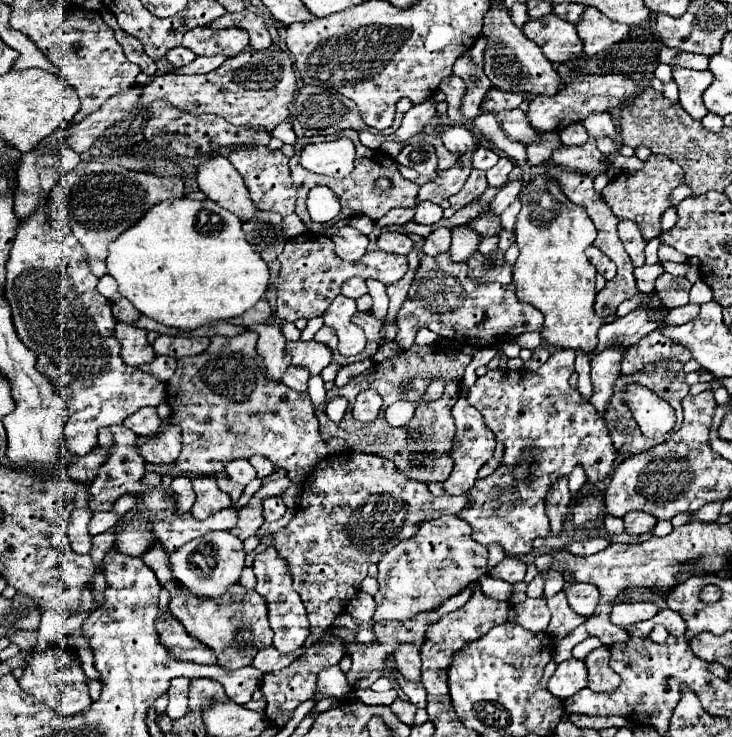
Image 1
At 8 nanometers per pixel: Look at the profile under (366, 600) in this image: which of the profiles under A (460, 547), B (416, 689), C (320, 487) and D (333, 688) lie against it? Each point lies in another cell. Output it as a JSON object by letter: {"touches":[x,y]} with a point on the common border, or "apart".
{"A":{"touches":[374,609]},"B":"apart","C":{"touches":[349,599]},"D":"apart"}

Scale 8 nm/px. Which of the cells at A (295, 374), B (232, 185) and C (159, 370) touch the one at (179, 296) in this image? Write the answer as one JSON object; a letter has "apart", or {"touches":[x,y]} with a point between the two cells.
{"A":"apart","B":{"touches":[225,208]},"C":"apart"}

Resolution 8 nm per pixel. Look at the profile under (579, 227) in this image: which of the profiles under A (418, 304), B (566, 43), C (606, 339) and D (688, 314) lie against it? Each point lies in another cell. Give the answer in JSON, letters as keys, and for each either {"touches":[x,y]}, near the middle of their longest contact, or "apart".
{"A":{"touches":[530,304]},"B":"apart","C":{"touches":[597,332]},"D":"apart"}

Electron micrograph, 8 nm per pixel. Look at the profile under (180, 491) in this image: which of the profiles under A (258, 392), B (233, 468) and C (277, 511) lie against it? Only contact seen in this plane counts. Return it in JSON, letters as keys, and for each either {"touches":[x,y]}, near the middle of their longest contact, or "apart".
{"A":{"touches":[184,474]},"B":"apart","C":"apart"}

